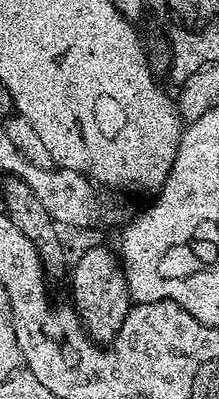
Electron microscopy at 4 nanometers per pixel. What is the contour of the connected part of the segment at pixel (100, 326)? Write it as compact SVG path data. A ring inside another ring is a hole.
M92 246L80 259L75 259L70 270L72 299L70 305L84 325L88 337L97 344L111 344L118 336L130 309L128 285L124 267L115 249Z

